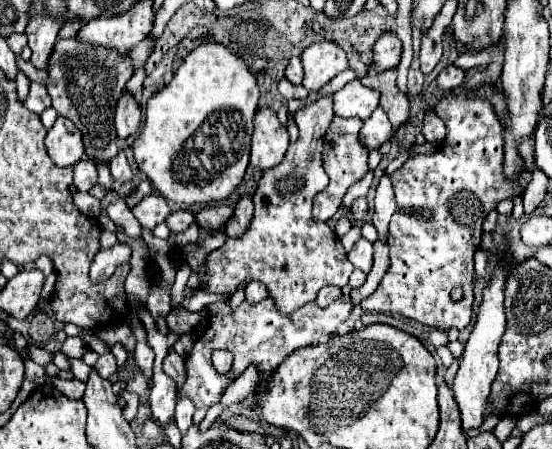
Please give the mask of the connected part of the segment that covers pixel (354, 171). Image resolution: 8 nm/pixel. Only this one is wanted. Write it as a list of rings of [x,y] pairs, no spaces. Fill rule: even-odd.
[[[334,117],[330,127],[328,127],[328,133],[324,137],[324,155],[322,155],[322,159],[324,159],[324,169],[330,177],[330,183],[314,199],[314,213],[312,213],[314,221],[328,221],[338,211],[338,207],[342,205],[346,189],[350,185],[354,185],[356,181],[360,181],[368,173],[368,149],[362,147],[362,143],[358,141],[360,123],[362,121],[356,119],[356,117],[350,117],[350,119]]]

